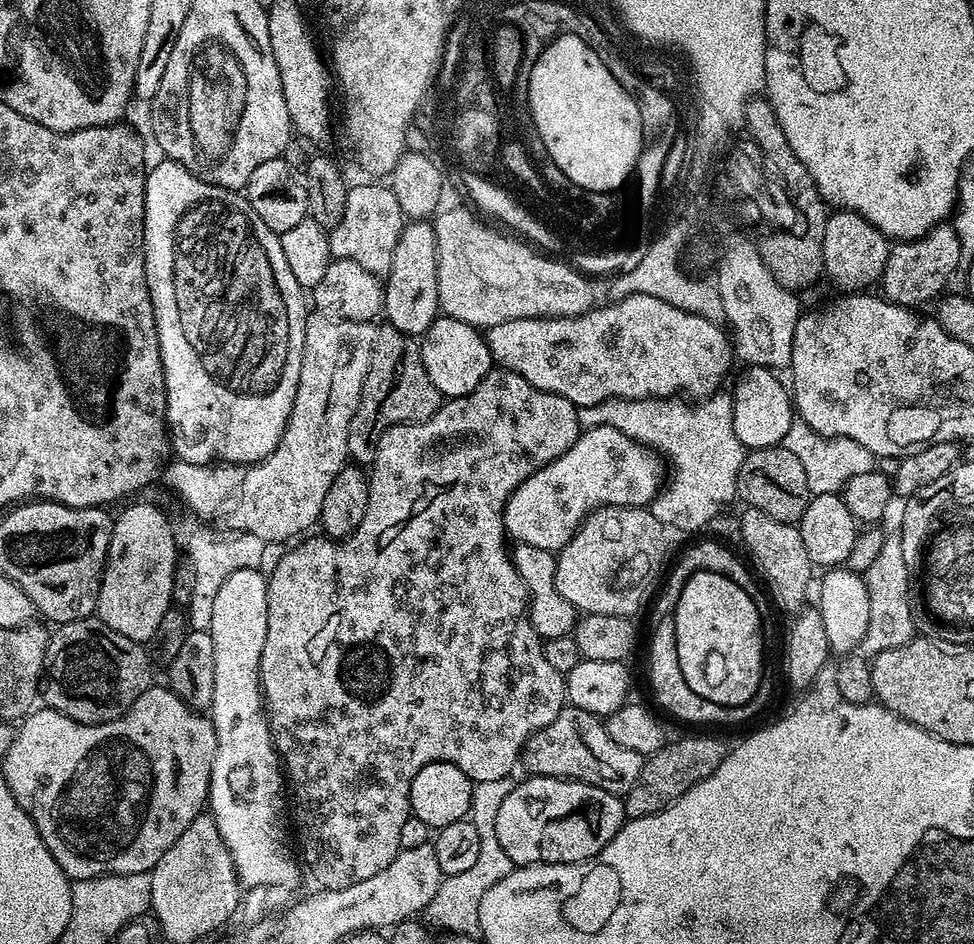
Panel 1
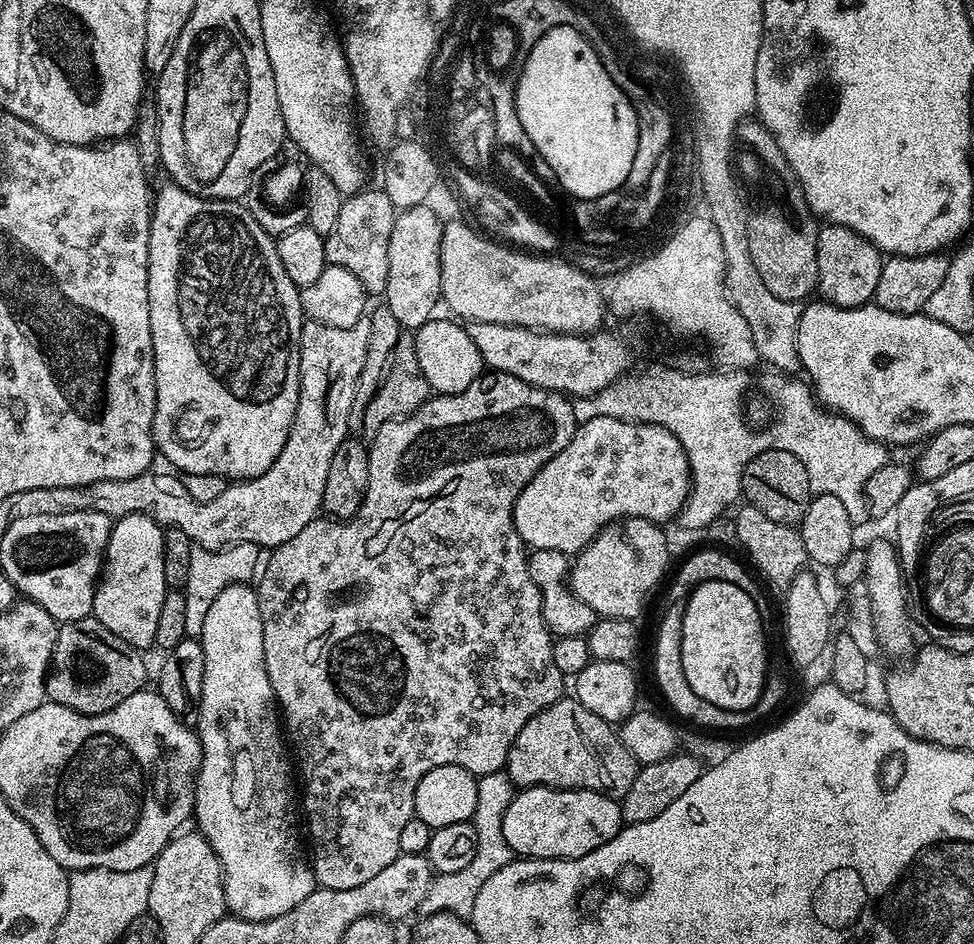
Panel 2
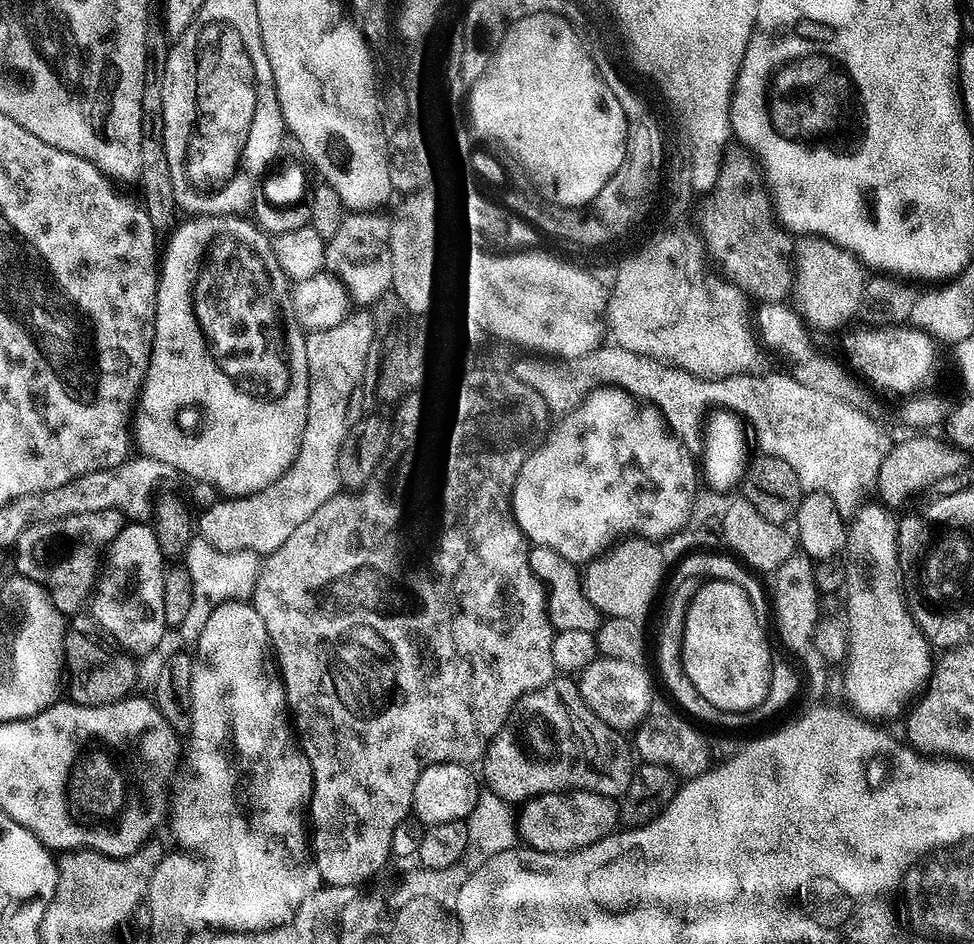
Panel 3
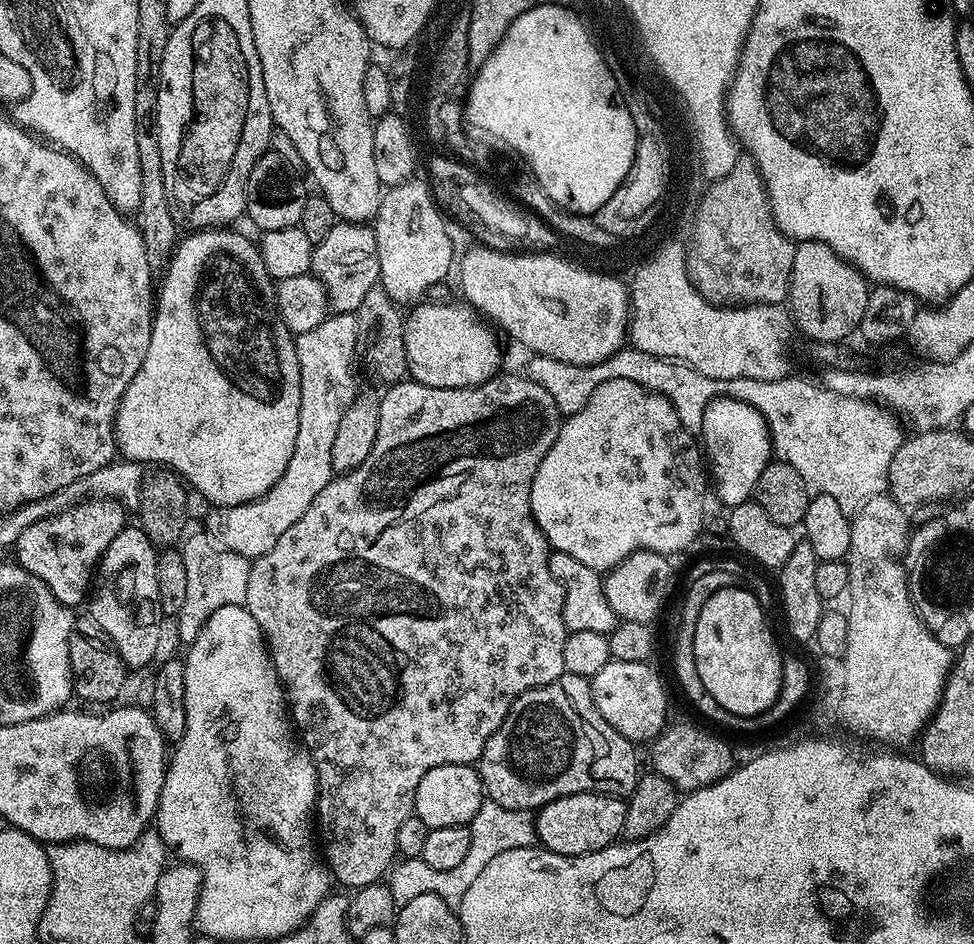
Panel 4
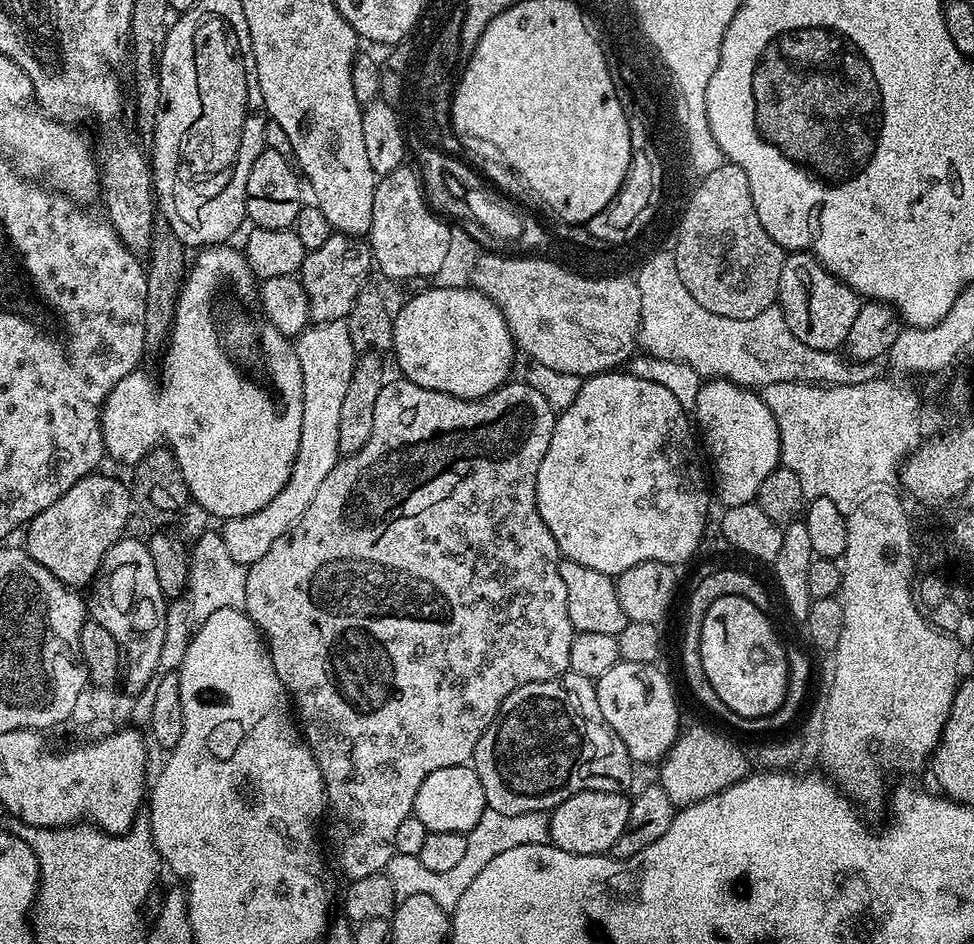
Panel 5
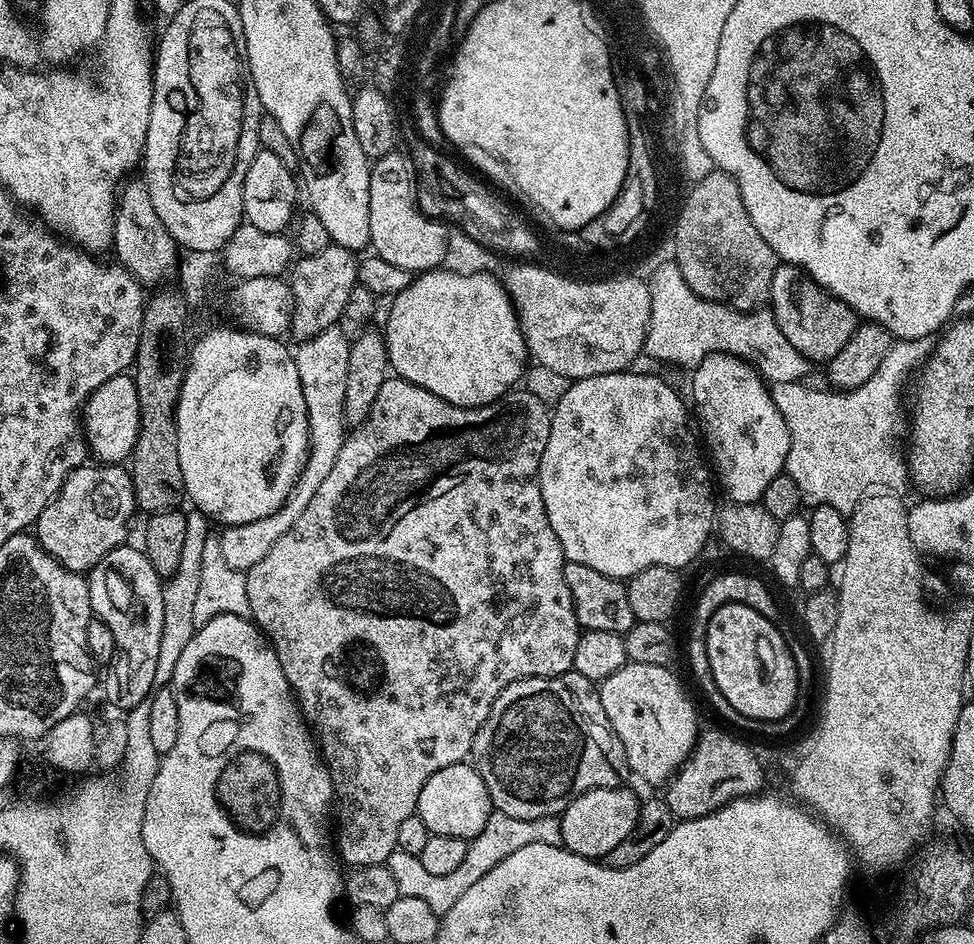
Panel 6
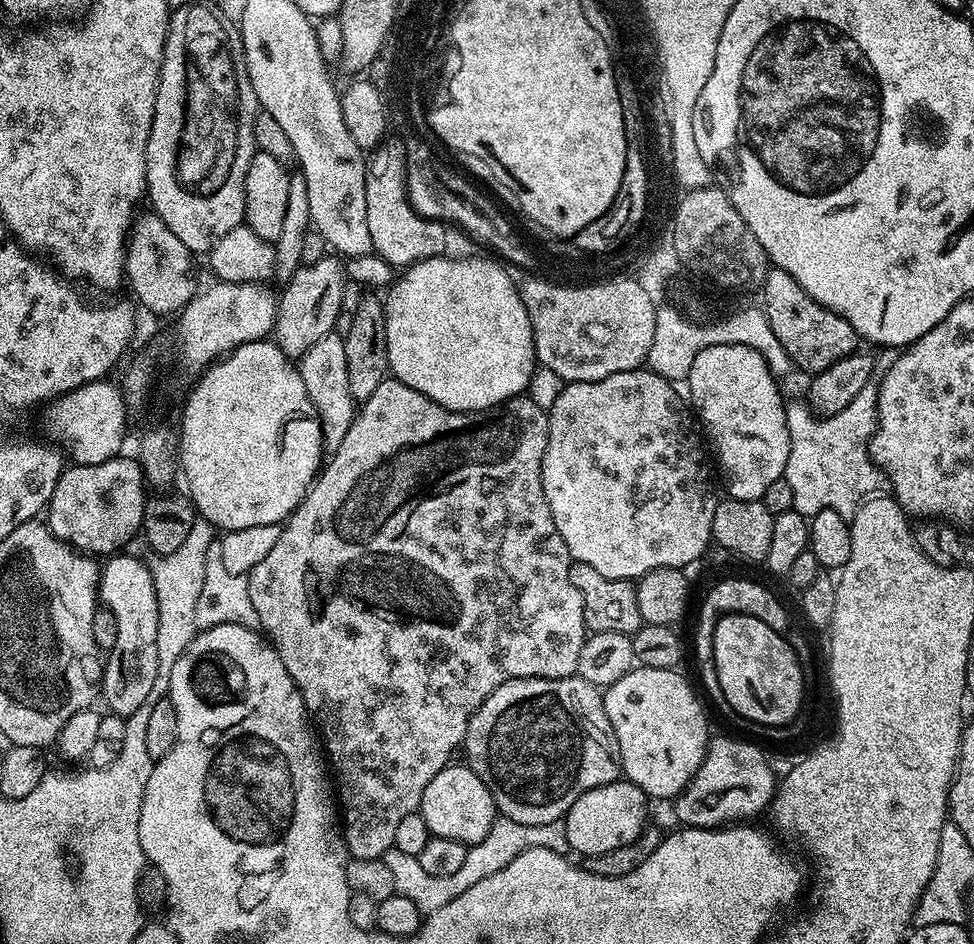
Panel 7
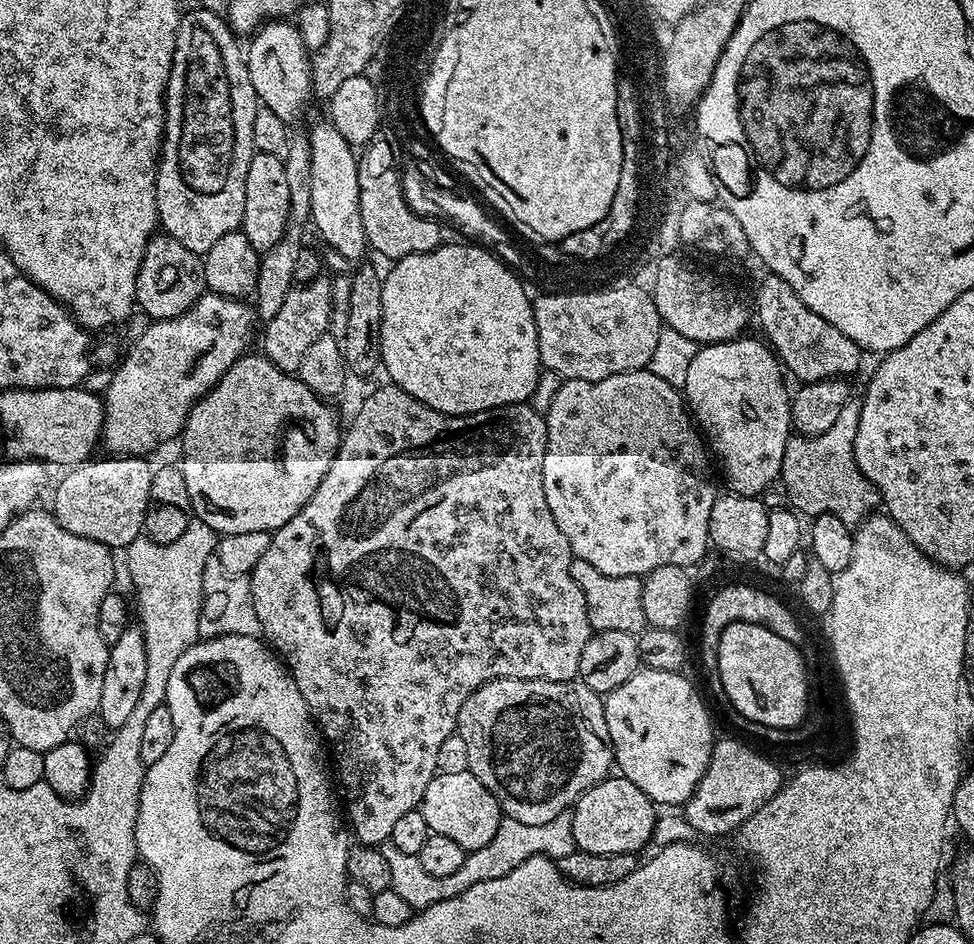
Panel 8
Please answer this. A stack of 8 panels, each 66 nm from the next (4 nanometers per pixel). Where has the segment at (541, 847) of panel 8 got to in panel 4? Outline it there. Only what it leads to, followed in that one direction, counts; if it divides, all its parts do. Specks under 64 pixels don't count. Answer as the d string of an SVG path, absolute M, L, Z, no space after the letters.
M485 799L484 805L478 810L476 819L472 821L470 827L472 830L470 850L467 852L466 858L462 858L460 865L454 866L454 870L435 872L433 868L426 866L424 860L419 858L404 858L393 863L387 873L386 883L397 906L410 902L410 898L418 898L418 894L426 894L433 889L439 892L445 900L459 902L466 894L470 882L474 882L474 878L478 878L478 874L482 874L484 867L493 858L498 858L498 854L511 848L531 848L537 843L534 820L528 812L498 806L498 802L490 799Z

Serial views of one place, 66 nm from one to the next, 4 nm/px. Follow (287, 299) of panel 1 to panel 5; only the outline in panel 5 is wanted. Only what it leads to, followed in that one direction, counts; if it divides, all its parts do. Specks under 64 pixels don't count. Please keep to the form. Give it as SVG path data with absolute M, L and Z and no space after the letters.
M227 243L214 244L195 253L196 261L191 261L187 269L184 284L180 287L180 296L176 300L176 310L172 317L172 331L168 333L166 347L162 353L164 366L160 374L160 385L156 386L144 373L137 370L126 374L122 382L110 390L103 408L100 410L100 429L104 439L104 451L107 459L121 460L127 466L135 466L139 460L157 444L164 443L176 454L176 461L182 470L182 478L186 478L189 497L208 511L209 517L223 522L242 518L246 514L254 514L270 502L286 486L292 473L294 458L298 454L298 442L302 438L302 366L298 366L298 358L290 343L289 337L279 332L274 325L268 323L263 311L258 308L258 277L252 273L248 259L239 247L228 248Z

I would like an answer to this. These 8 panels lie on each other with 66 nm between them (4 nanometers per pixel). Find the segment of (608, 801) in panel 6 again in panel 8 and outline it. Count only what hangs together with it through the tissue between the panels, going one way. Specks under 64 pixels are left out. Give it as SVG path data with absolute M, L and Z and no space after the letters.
M612 774L599 780L594 787L588 788L576 799L570 811L574 826L574 842L581 852L640 854L648 843L653 843L658 815L657 805L625 776Z

